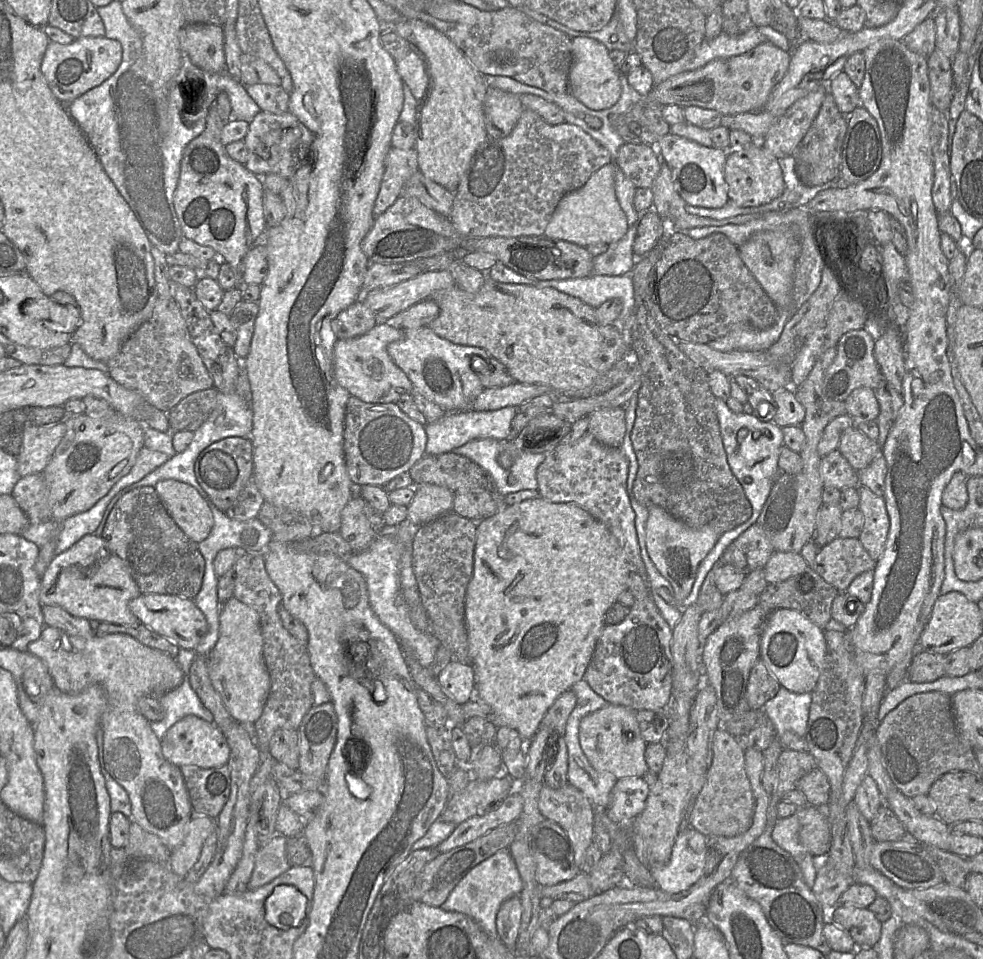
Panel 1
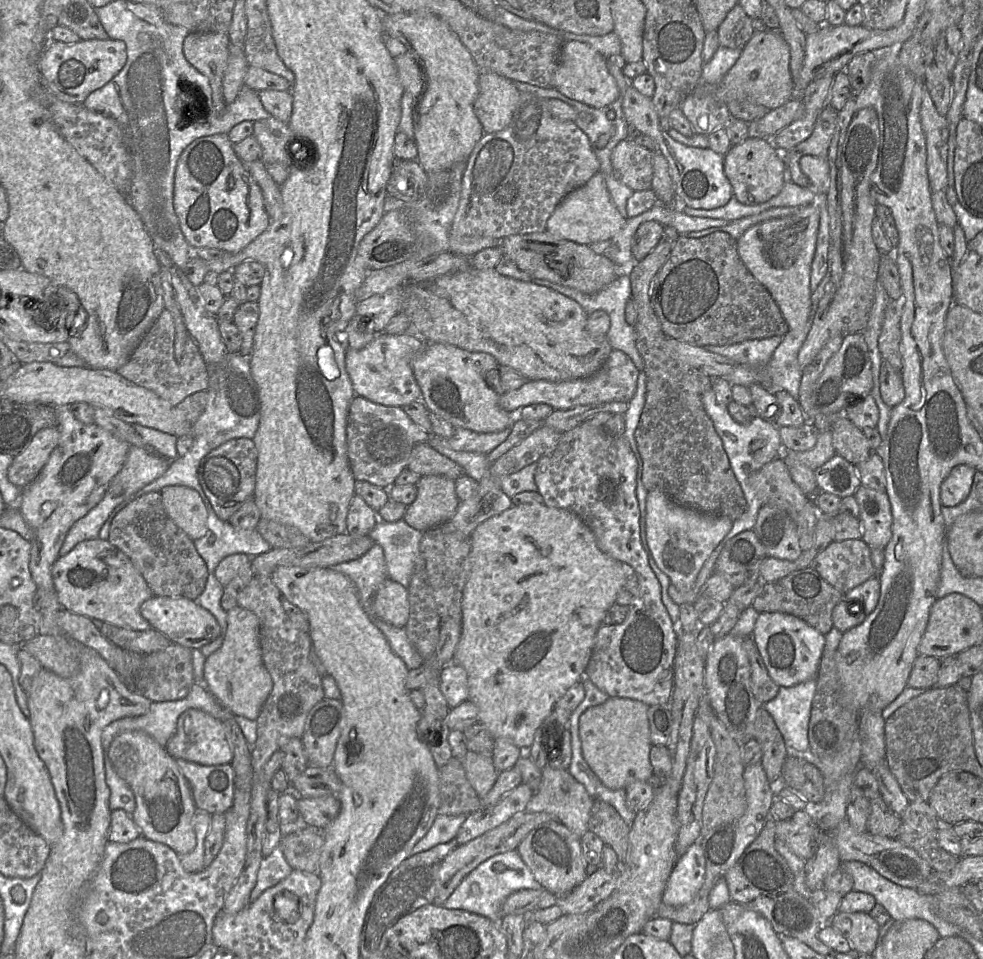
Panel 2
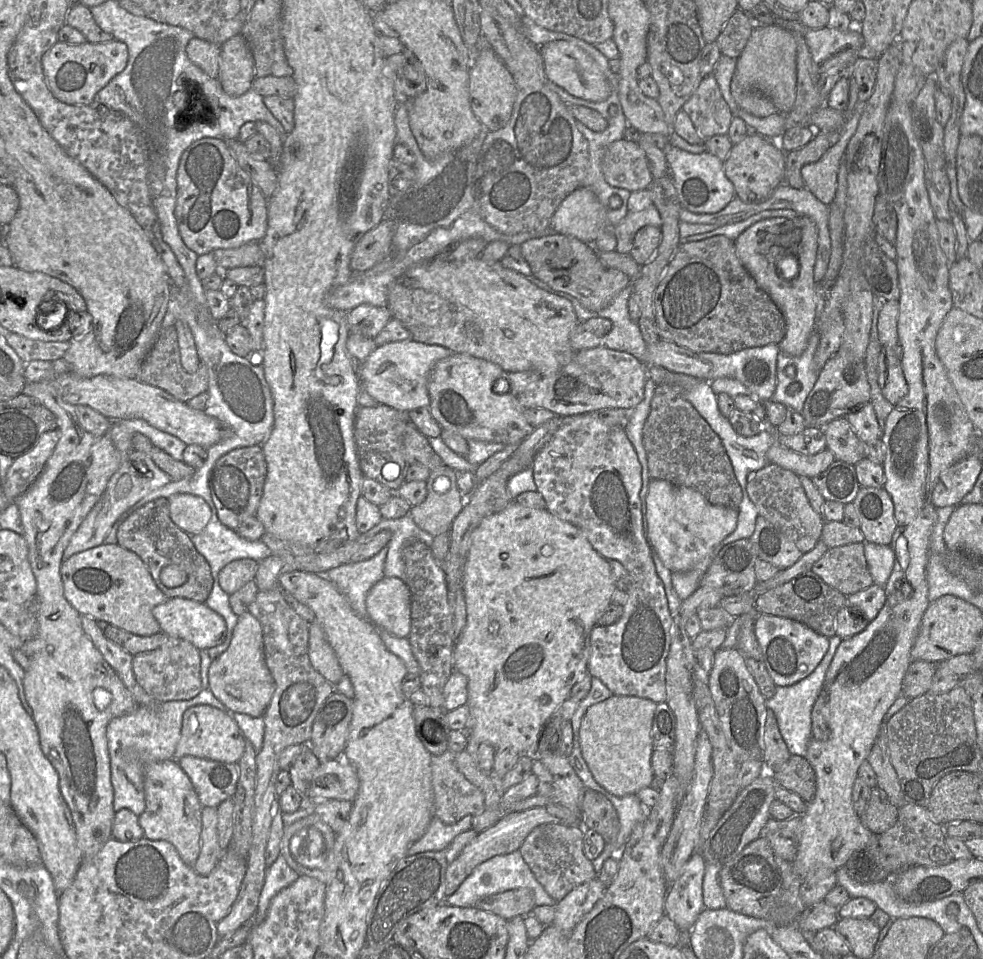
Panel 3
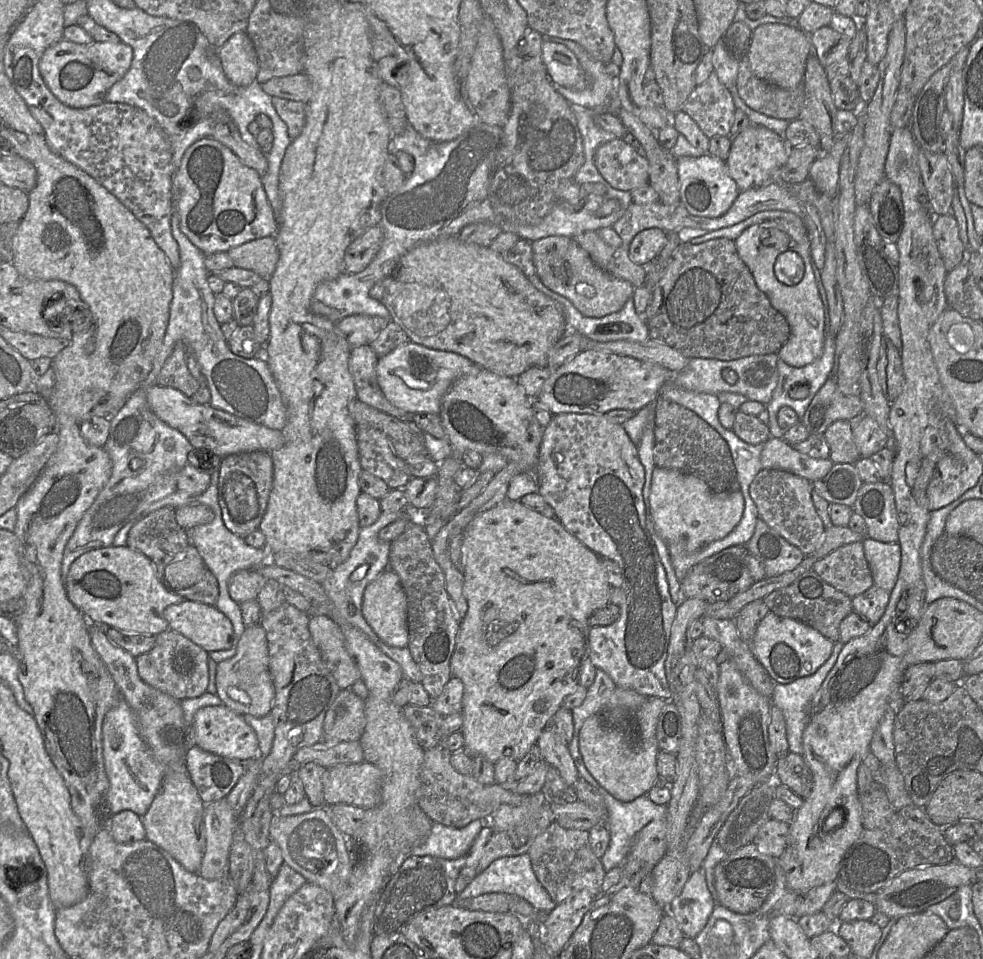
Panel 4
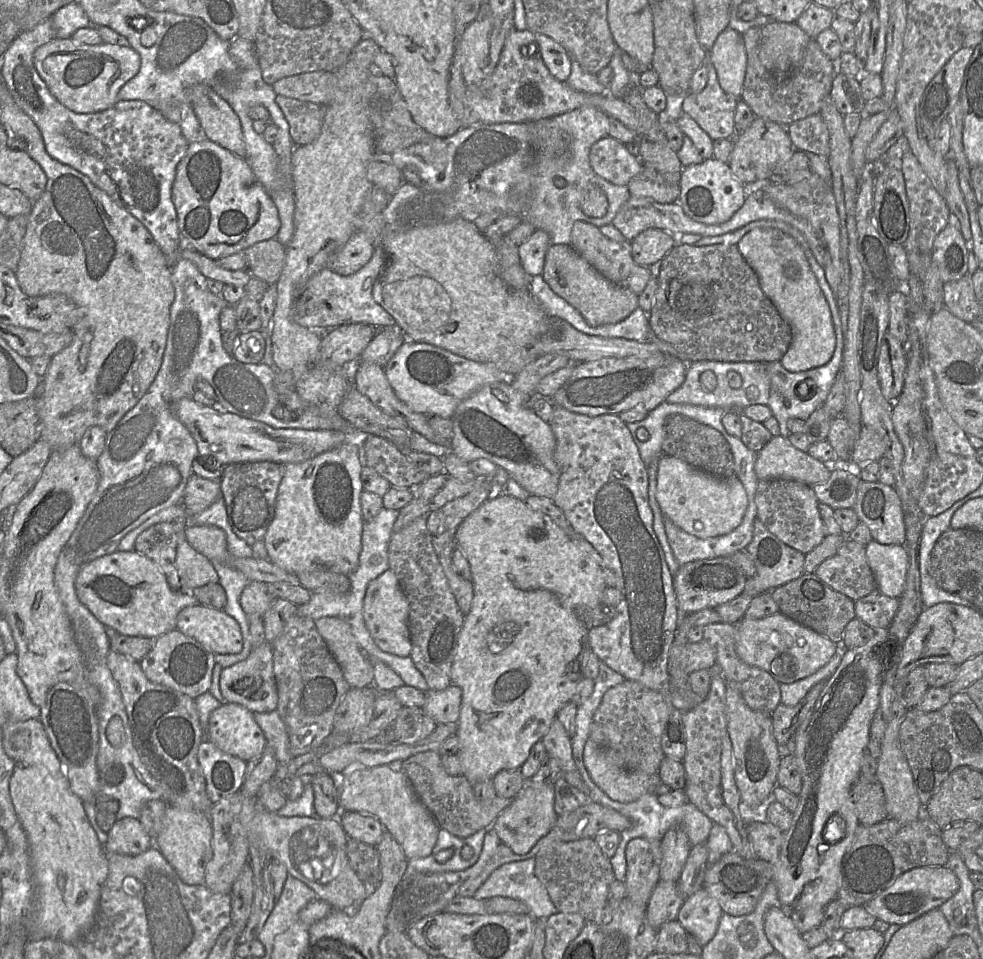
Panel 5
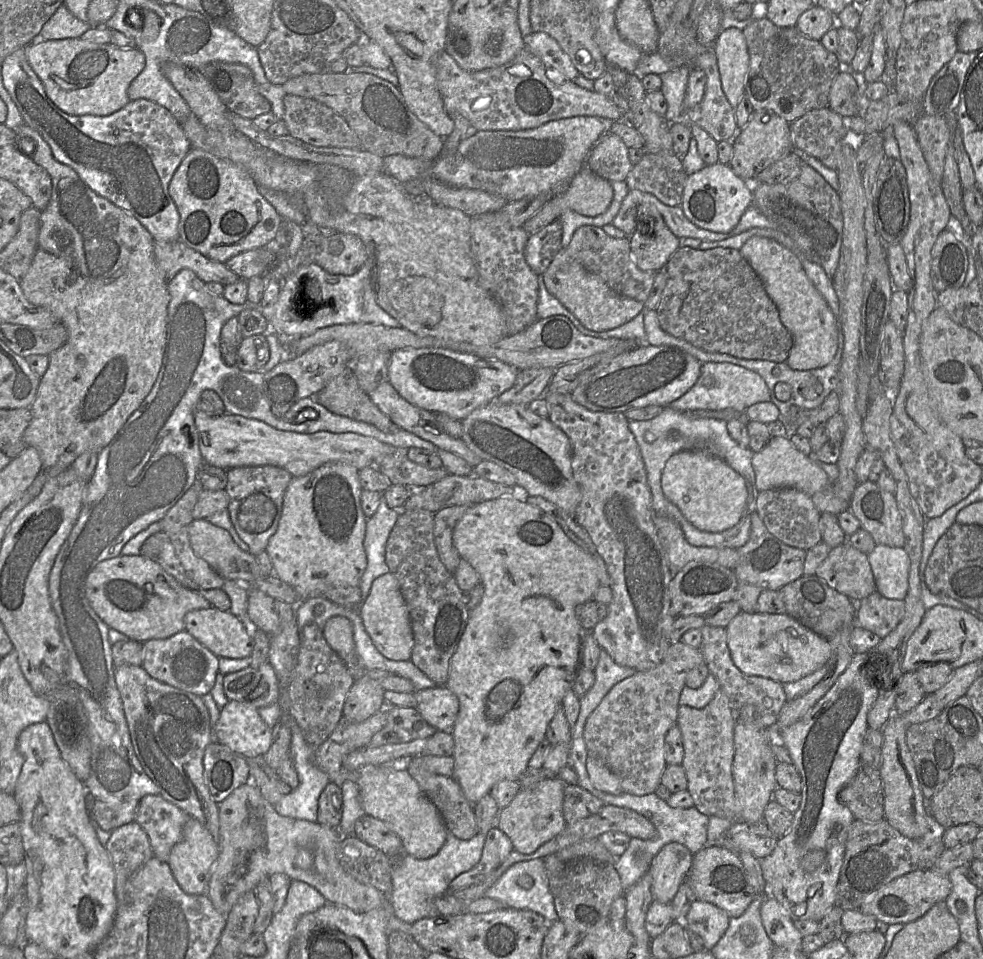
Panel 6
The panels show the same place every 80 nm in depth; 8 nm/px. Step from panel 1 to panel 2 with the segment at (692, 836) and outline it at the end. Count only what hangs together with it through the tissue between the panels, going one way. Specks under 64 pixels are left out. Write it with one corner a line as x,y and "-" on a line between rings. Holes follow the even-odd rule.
697,841
677,858
667,881
662,903
675,907
690,903
702,887
704,875
704,851

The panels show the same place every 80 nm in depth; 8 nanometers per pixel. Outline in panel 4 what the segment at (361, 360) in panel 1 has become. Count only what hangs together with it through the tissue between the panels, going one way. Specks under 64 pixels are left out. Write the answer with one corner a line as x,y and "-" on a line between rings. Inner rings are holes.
408,341
378,358
376,377
387,400
406,414
439,414
442,398
454,381
474,371
475,367
479,366
460,354

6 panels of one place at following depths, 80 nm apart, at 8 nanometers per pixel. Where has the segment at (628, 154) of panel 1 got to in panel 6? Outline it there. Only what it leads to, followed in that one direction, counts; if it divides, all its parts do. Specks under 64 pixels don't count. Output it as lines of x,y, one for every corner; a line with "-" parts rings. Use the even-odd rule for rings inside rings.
612,133
604,134
592,147
586,165
596,175
610,181
625,181
633,168
628,156
628,147

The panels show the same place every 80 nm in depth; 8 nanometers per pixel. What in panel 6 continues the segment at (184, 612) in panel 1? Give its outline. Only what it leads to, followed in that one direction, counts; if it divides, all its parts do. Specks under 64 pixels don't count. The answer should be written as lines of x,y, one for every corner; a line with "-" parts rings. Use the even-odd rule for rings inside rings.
213,607
193,610
185,615
184,623
185,631
217,657
240,659
250,657
252,654
253,636
247,632
245,625
230,611
221,611

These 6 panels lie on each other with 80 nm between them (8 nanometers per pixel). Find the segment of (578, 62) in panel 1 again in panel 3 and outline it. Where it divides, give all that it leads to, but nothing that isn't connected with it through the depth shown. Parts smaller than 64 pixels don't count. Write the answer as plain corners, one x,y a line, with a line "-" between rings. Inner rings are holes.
554,41
540,46
547,79
574,97
591,102
606,100
611,88
595,60
578,46
566,41

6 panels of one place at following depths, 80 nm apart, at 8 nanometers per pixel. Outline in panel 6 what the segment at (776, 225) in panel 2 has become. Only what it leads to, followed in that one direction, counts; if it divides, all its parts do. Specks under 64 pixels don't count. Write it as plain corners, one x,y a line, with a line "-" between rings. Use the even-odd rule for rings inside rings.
758,236
748,239
740,253
761,279
767,295
779,311
782,324
793,337
787,365
792,370
811,370
828,365
837,350
836,319
796,255
775,240

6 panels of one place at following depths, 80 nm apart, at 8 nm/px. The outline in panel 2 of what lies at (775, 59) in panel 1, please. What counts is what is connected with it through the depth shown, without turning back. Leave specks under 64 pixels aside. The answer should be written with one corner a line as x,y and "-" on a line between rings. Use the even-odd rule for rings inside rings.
779,31
754,32
736,63
717,85
702,81
691,93
696,96
712,96
726,104
731,101
749,101
769,110
786,104
793,98
790,49
787,42

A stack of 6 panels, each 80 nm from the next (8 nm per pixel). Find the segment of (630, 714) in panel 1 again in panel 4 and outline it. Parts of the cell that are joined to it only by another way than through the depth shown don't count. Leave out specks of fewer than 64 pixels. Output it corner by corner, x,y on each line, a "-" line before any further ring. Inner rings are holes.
658,697
646,699
635,715
634,738
606,725
600,714
588,717
580,729
579,751
587,770
602,788
620,802
631,802
647,795
659,777
656,758
660,749
656,739
656,727
665,702

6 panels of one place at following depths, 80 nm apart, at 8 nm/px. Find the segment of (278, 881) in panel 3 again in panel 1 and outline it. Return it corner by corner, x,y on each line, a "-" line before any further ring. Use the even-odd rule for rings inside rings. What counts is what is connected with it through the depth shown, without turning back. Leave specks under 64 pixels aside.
276,832
265,845
260,846
248,885
249,890
271,882
290,867
285,852
286,841
287,837

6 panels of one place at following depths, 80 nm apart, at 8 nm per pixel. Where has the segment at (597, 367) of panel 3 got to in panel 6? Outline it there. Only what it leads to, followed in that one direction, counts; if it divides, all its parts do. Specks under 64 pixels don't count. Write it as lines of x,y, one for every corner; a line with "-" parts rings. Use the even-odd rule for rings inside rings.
641,344
612,359
602,370
582,381
571,398
591,411
621,412
649,405
668,406
685,394
699,379
702,363
672,346

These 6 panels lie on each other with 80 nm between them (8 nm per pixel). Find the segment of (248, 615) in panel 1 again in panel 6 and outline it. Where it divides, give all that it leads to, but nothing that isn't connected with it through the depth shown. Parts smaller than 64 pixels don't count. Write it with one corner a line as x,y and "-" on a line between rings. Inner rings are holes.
269,661
258,668
249,666
224,675
223,690
229,700
245,702
258,710
279,701
279,682

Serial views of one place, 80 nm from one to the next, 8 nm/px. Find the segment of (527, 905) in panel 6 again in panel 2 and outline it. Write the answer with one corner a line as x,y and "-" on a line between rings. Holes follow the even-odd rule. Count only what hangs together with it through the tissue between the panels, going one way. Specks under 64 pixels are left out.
511,850
505,853
500,853
497,854
495,856
490,857
489,859
485,860
484,862
482,862
481,864
479,864
473,871
471,871
462,881
461,883
457,886
457,888
453,891
453,893
445,900
445,902
442,904
442,906
444,906
445,908
448,909
460,909
460,910
465,910
471,913
475,913
475,914
479,914
481,916
484,916
496,923
498,923
501,919
501,908
502,908
502,904
504,903
504,901
506,900
506,898
511,895
512,893
522,890
522,889
537,889
537,890
541,890
543,889
543,893
540,897
539,903
538,903
538,908
547,908
550,907
556,903
558,903
559,898
555,895
553,895
552,893
550,893
549,891
545,890
540,883
538,883
536,881
536,879
534,878
533,874
531,873
530,869
528,868
528,866
524,863
524,861
522,860
522,858
520,857
518,851
516,850

